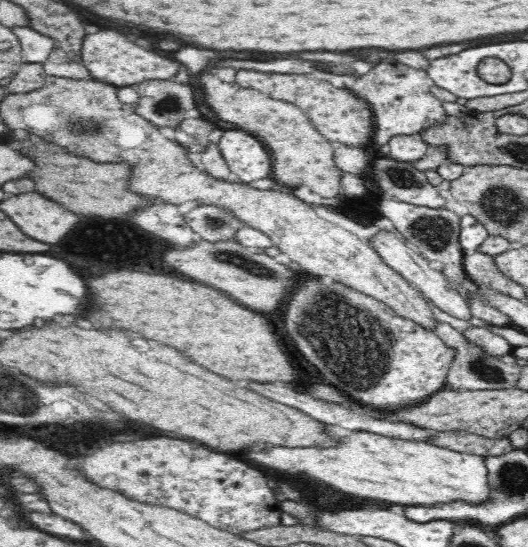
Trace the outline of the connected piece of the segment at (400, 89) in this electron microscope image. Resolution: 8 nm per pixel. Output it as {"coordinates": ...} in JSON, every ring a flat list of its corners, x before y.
{"coordinates":[[379,63,359,81,355,81,351,91,355,91,357,97,364,100,373,111,374,130,370,143,380,147,387,145,395,135,419,134,429,126,444,123,447,114,442,102,431,93,430,87,433,84,434,81,425,70,412,69,403,63]]}

